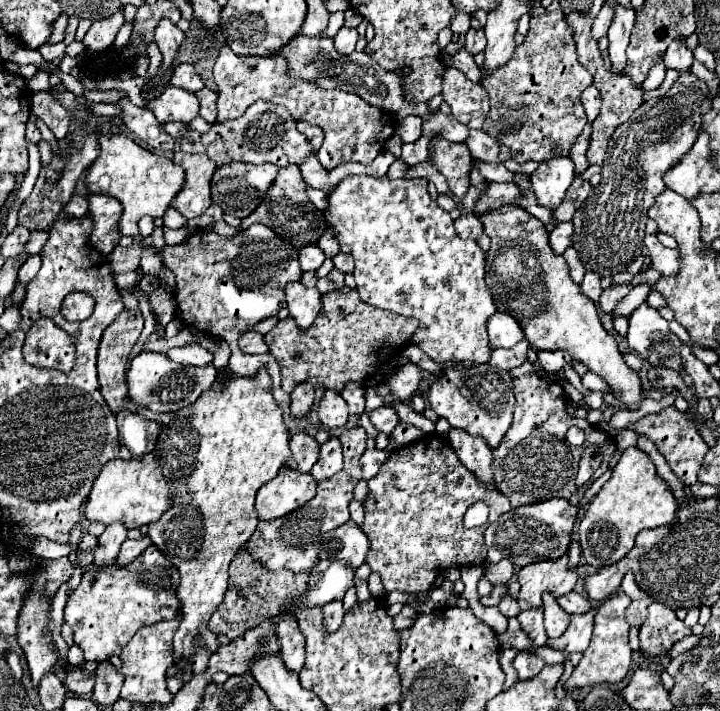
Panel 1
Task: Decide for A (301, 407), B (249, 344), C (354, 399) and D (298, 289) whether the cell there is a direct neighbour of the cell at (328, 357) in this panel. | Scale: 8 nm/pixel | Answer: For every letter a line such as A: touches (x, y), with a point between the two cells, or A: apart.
A: touches (300, 382)
B: touches (266, 343)
C: touches (350, 380)
D: touches (315, 317)

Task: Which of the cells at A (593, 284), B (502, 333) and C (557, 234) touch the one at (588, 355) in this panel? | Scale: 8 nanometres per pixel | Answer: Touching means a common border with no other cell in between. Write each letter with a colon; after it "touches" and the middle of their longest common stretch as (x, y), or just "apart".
A: touches (585, 295)
B: touches (515, 320)
C: touches (551, 246)

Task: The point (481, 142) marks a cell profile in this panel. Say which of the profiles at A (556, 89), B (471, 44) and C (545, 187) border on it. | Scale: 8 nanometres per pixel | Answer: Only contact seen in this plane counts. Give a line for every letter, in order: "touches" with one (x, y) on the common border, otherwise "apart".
A: touches (490, 136)
B: apart
C: apart

